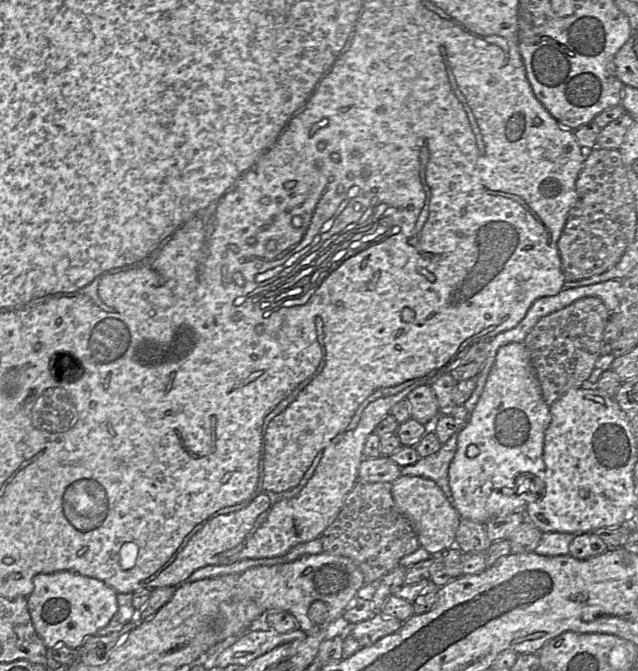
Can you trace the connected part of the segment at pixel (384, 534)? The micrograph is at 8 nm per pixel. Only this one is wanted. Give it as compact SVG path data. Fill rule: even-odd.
M357 481L347 495L336 519L320 536L323 552L351 559L361 570L369 591L394 568L400 560L420 546L418 537L394 502L392 483Z

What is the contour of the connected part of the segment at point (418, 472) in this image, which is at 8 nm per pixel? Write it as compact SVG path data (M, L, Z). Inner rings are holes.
M458 433L442 445L441 449L427 457L420 458L416 463L401 469L403 476L420 476L434 481L445 496L451 500L452 491L449 486L448 471L455 456Z

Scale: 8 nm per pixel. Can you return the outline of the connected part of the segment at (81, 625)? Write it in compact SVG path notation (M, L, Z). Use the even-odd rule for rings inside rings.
M70 571L38 574L27 597L27 608L34 629L48 649L66 646L78 649L86 637L96 635L118 610L118 593L99 579Z

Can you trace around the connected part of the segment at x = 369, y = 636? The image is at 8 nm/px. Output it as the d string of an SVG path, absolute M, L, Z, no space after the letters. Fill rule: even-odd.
M374 611L370 619L350 626L349 634L358 641L361 647L366 647L396 632L402 624L403 622L396 618L385 617L383 614Z

